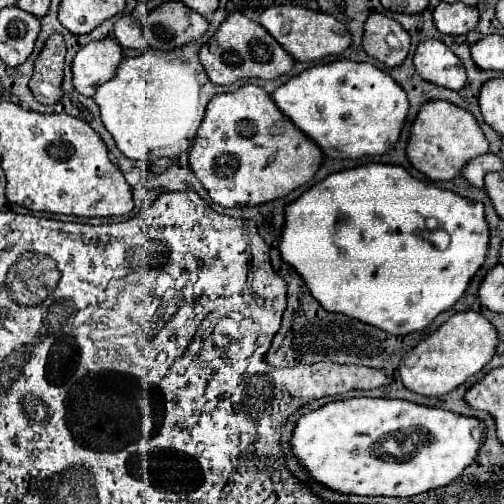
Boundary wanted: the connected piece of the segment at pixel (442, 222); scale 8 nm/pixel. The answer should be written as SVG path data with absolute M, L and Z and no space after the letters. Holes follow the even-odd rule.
M370 163L328 175L286 207L286 225L280 241L282 259L304 277L312 297L320 301L324 309L344 313L392 335L422 331L440 313L448 311L484 265L490 243L484 203L422 183L400 167L402 165ZM430 217L450 235L446 251L436 249L422 235L426 231L426 219Z

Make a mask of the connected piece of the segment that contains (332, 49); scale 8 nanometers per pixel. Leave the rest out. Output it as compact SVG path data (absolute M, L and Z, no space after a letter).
M272 5L260 15L260 25L296 59L296 61L316 61L328 55L344 53L352 43L352 33L342 21L322 11L312 11L300 5Z

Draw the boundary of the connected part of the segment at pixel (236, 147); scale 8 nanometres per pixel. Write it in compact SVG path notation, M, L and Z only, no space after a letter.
M244 85L232 93L222 93L222 95L214 95L214 99L208 103L208 109L206 109L206 115L204 115L204 121L196 133L196 139L194 139L194 145L190 149L190 167L192 171L196 173L196 177L200 179L200 183L208 189L210 193L210 199L222 207L236 207L236 205L262 205L262 203L268 203L268 201L274 201L274 199L280 199L284 195L288 195L290 191L306 185L314 175L316 171L320 169L322 161L324 161L324 155L322 155L322 149L306 135L302 135L302 131L298 131L298 127L294 127L294 123L290 123L290 119L286 119L286 115L282 115L278 111L278 107L274 107L274 101L272 97L258 85Z

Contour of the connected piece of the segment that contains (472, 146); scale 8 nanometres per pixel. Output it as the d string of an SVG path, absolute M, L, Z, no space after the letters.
M430 101L426 107L420 109L414 125L412 135L408 141L408 159L410 163L420 169L432 181L450 181L458 177L466 165L466 161L488 153L488 139L484 137L480 123L476 117L448 101Z

